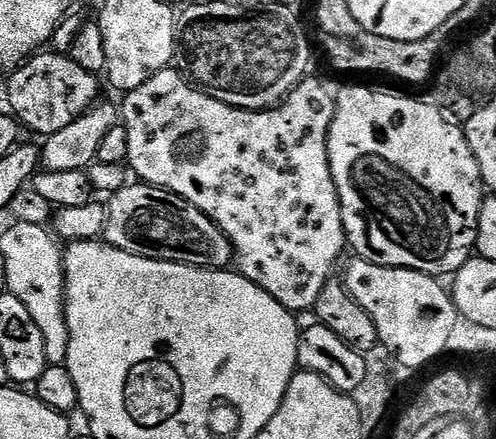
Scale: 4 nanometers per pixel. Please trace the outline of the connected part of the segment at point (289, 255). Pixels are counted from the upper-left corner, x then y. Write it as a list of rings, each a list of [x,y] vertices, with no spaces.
[[[173,70],[166,74],[154,74],[146,82],[142,82],[142,86],[138,86],[138,90],[129,92],[123,97],[122,126],[128,131],[127,167],[135,175],[137,172],[140,175],[137,177],[143,183],[152,184],[164,192],[172,192],[175,196],[181,196],[185,202],[194,205],[202,215],[210,218],[210,222],[214,222],[221,237],[227,243],[229,240],[236,247],[235,267],[243,276],[249,276],[254,282],[266,286],[266,290],[278,294],[278,298],[285,300],[288,305],[296,309],[297,313],[305,314],[304,312],[310,311],[311,308],[313,311],[319,305],[322,294],[326,291],[327,284],[324,283],[327,282],[332,267],[336,263],[336,267],[341,263],[342,257],[345,255],[344,247],[347,249],[350,244],[342,198],[332,180],[332,152],[328,149],[328,136],[332,132],[334,113],[333,101],[329,97],[327,100],[320,92],[304,90],[291,101],[290,106],[283,110],[247,112],[245,108],[235,108],[226,102],[218,102],[213,96],[208,95],[187,71],[184,72]]]

